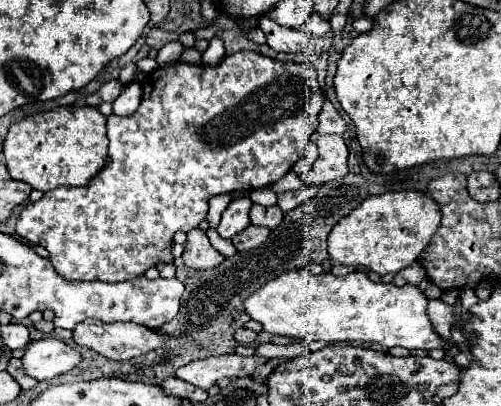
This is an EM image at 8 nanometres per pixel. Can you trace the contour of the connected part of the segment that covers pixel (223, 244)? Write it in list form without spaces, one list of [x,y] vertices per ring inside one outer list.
[[[209,228],[209,230],[207,230],[207,236],[209,236],[209,240],[211,240],[211,246],[213,246],[217,252],[221,252],[225,258],[227,258],[227,256],[233,256],[233,254],[237,252],[235,246],[233,246],[233,242],[231,242],[231,240],[223,240],[223,238],[217,234],[215,228]]]

